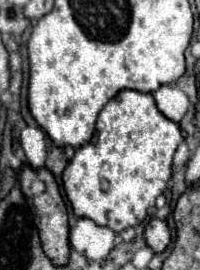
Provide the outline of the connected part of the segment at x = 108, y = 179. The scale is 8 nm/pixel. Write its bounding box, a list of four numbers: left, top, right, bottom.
[63,90,183,234]

